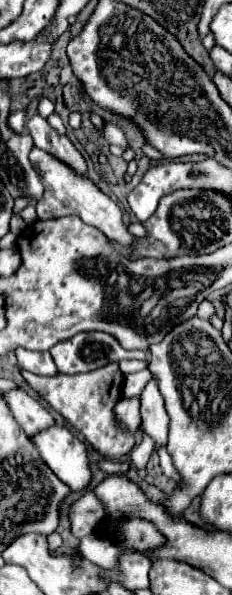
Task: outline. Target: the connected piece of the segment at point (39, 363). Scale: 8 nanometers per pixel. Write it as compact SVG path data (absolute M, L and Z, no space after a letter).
M16 351L16 359L20 363L20 367L24 367L30 373L36 375L46 375L46 377L54 377L58 375L56 365L52 363L52 357L48 351Z

